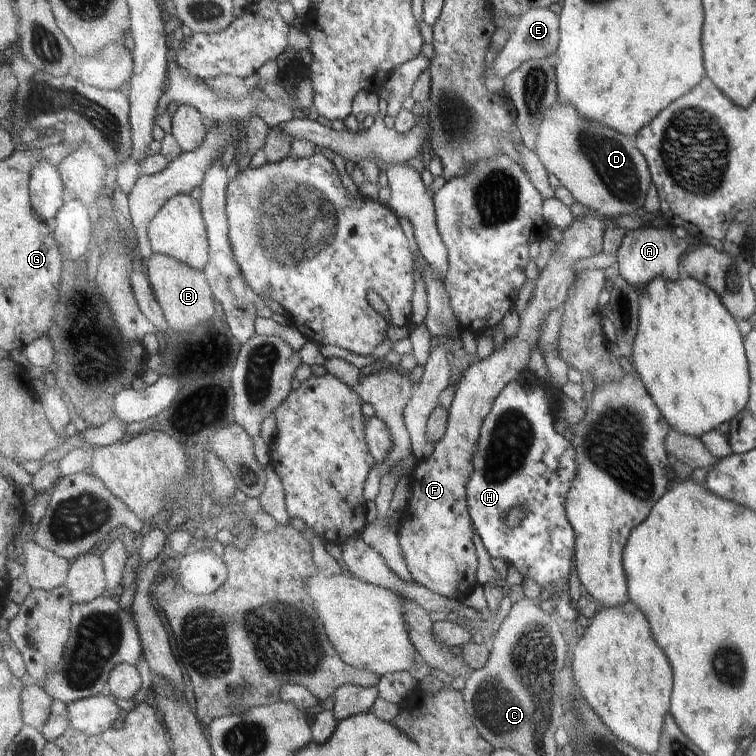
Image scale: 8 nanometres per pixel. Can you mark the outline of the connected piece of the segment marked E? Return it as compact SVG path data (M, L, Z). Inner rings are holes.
M548 8L525 9L523 14L515 17L512 21L513 32L511 38L501 50L499 58L491 68L485 69L486 74L497 74L505 78L519 70L529 60L543 60L543 58L554 59L555 51L559 44L559 16Z

